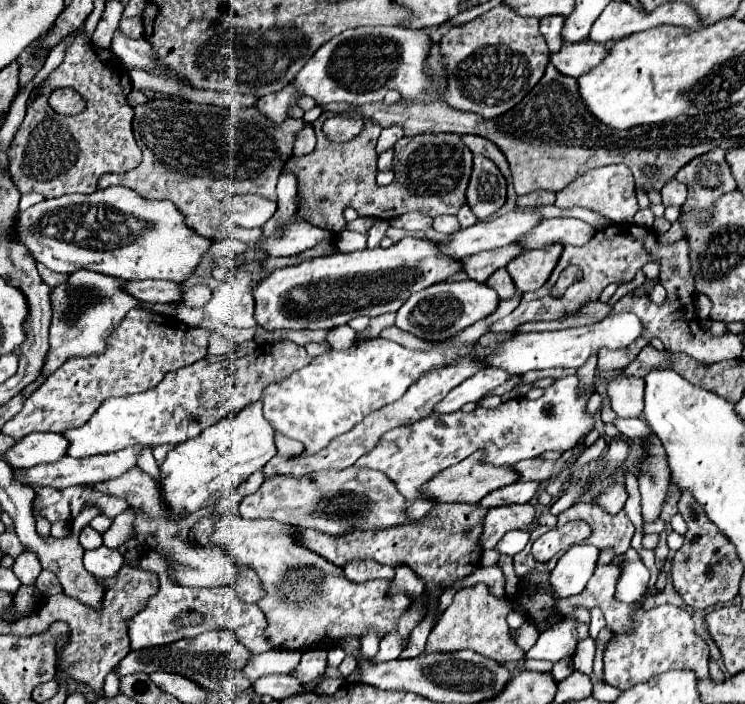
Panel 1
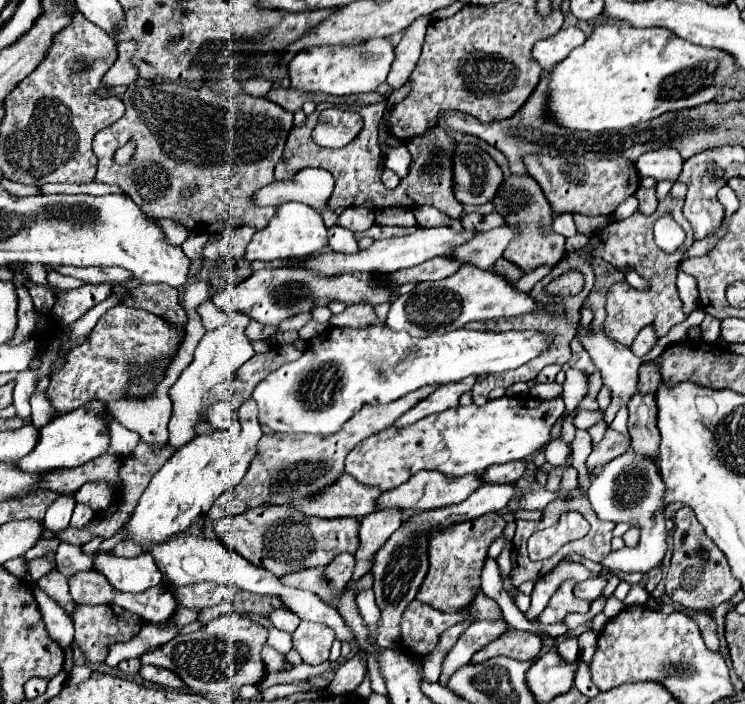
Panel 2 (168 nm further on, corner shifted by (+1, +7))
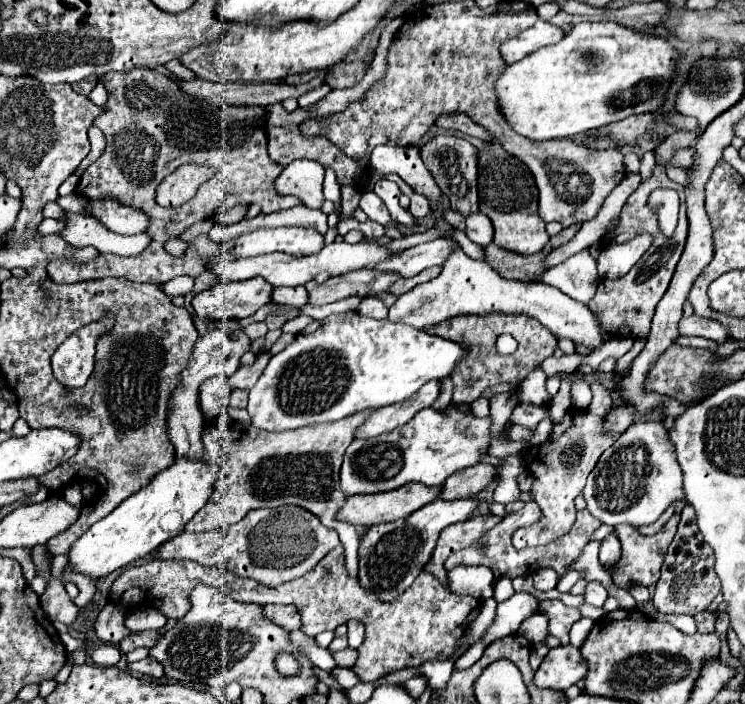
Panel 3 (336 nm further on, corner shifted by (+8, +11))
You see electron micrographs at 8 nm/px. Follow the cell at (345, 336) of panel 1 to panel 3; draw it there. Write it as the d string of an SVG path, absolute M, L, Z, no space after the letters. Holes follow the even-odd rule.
M305 286L275 288L273 300L277 304L285 304L285 306L303 306L303 304L307 304L307 288Z

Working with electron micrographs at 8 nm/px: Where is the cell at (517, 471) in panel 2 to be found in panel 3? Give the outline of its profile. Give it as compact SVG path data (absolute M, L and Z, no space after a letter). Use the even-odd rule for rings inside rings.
M475 464L473 468L465 468L465 470L449 476L449 480L445 480L445 484L443 484L439 498L455 500L455 498L477 496L495 478L497 478L497 466Z

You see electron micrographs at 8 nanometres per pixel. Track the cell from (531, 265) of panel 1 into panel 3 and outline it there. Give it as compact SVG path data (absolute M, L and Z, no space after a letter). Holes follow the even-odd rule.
M497 142L489 144L489 148L479 150L479 210L491 218L497 246L521 256L537 254L549 244L549 234L537 212L535 180L529 168L509 156Z

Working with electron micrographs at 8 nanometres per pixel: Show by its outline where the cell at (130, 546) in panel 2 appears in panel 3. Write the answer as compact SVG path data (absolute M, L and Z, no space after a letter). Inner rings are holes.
M67 564L67 566L63 568L63 576L65 576L69 582L75 582L77 588L79 588L79 598L75 598L73 602L75 602L77 606L85 606L85 604L93 598L93 594L95 594L95 584L97 584L97 580L95 580L95 578L89 578L89 576L85 576L85 574L81 574L81 572L73 572L73 570L71 570L71 564Z

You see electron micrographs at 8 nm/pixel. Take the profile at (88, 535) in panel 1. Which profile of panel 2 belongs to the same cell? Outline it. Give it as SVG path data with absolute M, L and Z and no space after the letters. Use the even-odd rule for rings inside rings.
M76 504L76 508L74 508L74 514L72 514L72 520L70 520L70 524L74 526L74 528L84 528L90 520L92 520L92 516L94 516L94 512L92 512L92 508L90 506L84 506L84 504Z

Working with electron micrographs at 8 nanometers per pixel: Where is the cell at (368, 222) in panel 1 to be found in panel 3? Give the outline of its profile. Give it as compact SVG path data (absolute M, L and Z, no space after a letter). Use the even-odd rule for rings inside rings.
M293 160L275 180L279 196L295 196L307 208L321 208L325 168L311 160Z

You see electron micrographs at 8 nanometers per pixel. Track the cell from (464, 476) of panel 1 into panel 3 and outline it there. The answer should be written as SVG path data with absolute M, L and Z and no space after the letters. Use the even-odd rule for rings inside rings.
M409 482L409 484L403 484L403 488L395 488L395 490L381 492L381 494L349 496L345 506L337 514L337 518L351 522L355 526L373 526L373 524L381 524L381 522L393 522L393 520L409 516L411 512L419 510L425 504L437 500L439 494L441 494L441 486L425 486L421 482Z

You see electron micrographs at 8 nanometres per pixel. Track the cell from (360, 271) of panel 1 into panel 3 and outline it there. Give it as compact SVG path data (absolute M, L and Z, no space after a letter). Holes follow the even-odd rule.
M255 276L251 280L239 280L239 282L229 282L229 284L215 284L209 290L199 292L193 298L193 310L199 318L203 320L229 320L229 318L247 318L253 316L263 304L271 302L273 286L269 286L267 280L261 276Z

